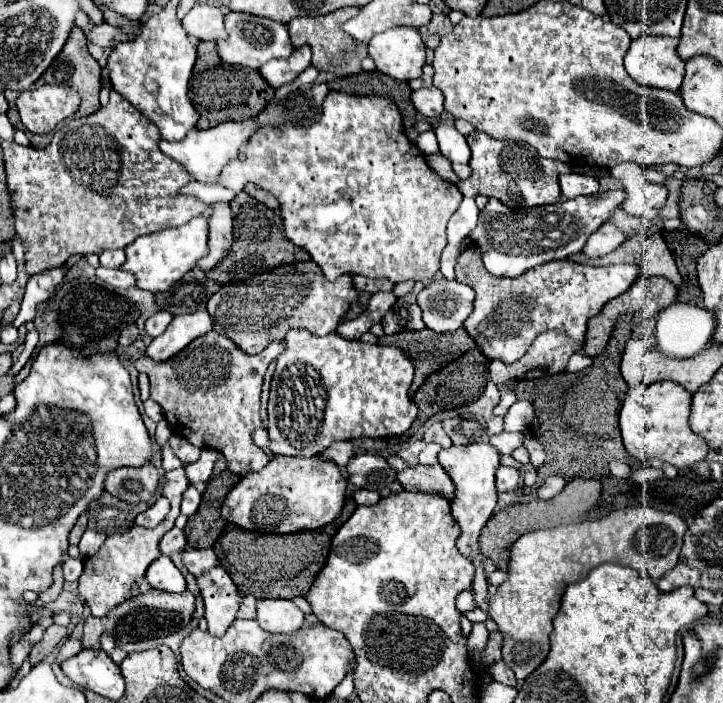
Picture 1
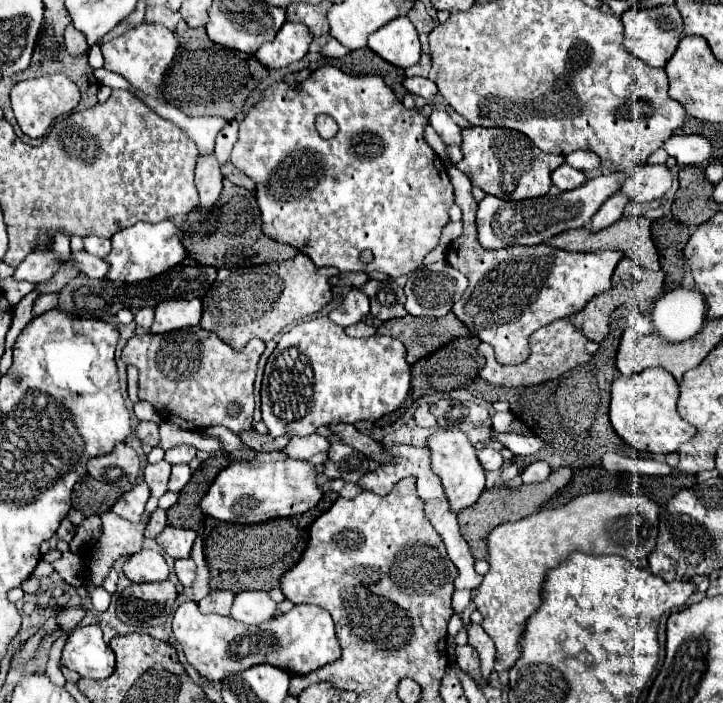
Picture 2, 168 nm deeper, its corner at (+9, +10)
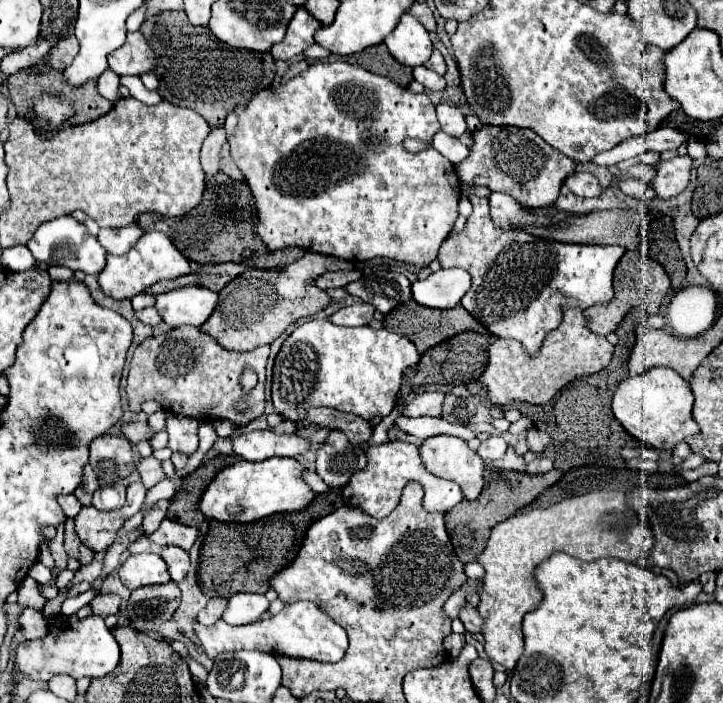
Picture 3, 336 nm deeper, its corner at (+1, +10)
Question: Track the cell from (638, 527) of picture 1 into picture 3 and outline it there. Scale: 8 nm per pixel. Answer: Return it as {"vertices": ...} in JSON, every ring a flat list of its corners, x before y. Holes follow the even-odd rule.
{"vertices":[[596,490,582,496,566,498,550,508,534,508,514,514,496,524,488,538,480,564,486,568,484,590,480,592,478,612,484,618,484,650,490,660,512,670,524,650,522,618,536,610,542,602,542,592,536,584,534,570,552,552,566,552,580,560,598,560,616,556,626,562,640,562,650,556,654,546,652,528,640,522,640,516,620,490]]}

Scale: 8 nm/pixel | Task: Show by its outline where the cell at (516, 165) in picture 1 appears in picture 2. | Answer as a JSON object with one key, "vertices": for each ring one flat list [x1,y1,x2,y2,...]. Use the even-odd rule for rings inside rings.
{"vertices":[[472,126,462,130,462,138,464,138,462,140,464,158,456,164,456,168,468,174,474,186,502,200,524,200,524,198,546,196,552,186,550,180,552,172,564,164,564,156,544,154,540,148,532,146,532,140,528,136,508,128]]}

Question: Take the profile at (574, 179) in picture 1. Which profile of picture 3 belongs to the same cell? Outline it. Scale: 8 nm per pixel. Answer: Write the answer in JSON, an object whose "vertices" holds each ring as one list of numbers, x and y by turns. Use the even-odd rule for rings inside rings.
{"vertices":[[574,172,570,174,564,184,568,186,568,190,576,196,598,196,602,192,600,184,598,184,598,178,588,174,588,172]]}

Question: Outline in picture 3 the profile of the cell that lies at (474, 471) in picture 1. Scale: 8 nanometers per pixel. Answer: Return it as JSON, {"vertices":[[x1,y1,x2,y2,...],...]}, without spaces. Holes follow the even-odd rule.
{"vertices":[[432,436,420,446,422,462,428,472,440,478,454,480,466,500,476,500,484,486,484,462,456,436]]}

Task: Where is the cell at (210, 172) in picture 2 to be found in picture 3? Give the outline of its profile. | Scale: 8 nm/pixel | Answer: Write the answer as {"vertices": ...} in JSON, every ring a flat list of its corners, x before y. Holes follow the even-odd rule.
{"vertices":[[214,128,208,134,208,138,204,140,204,146,202,146,202,168,204,168,208,178,212,178,212,176,216,176,220,172,220,150,222,150,224,142,226,142,224,128]]}

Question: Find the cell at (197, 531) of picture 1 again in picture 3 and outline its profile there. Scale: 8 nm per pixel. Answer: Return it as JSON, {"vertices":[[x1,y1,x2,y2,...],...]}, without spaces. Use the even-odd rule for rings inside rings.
{"vertices":[[230,454,230,456,216,456,208,462,204,462,202,466,198,466,198,470,194,470,190,476,186,476,182,480,182,488,178,490,178,494,172,498,170,508,168,508,168,518,182,522,186,526,194,526,200,528,200,524,204,522,204,514,198,508,198,502,206,490,206,486,212,482,212,478,224,470,226,466,238,462,238,456]]}

